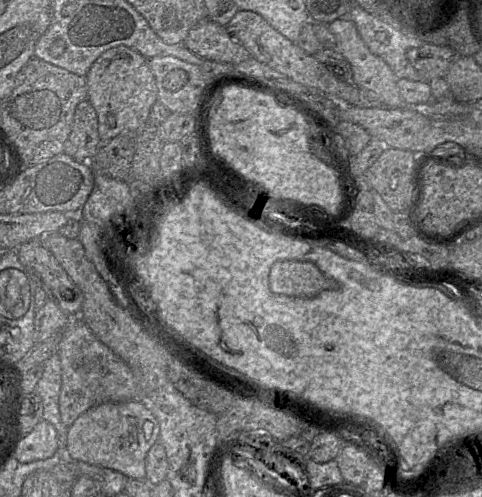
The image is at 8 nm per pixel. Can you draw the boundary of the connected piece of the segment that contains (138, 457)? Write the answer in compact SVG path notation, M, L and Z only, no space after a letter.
M141 400L103 402L82 413L68 428L66 457L121 472L127 478L146 479L145 458L153 444L158 442L159 423Z

